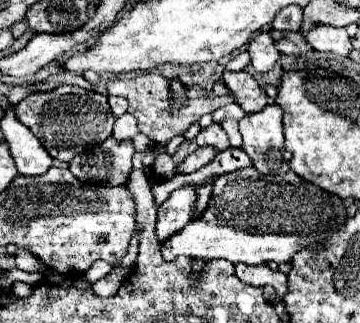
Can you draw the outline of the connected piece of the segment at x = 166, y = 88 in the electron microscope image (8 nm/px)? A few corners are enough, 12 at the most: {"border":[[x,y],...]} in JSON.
{"border":[[160,74],[108,80],[140,132],[158,144],[184,134],[204,114],[236,102],[200,84],[186,104]]}

